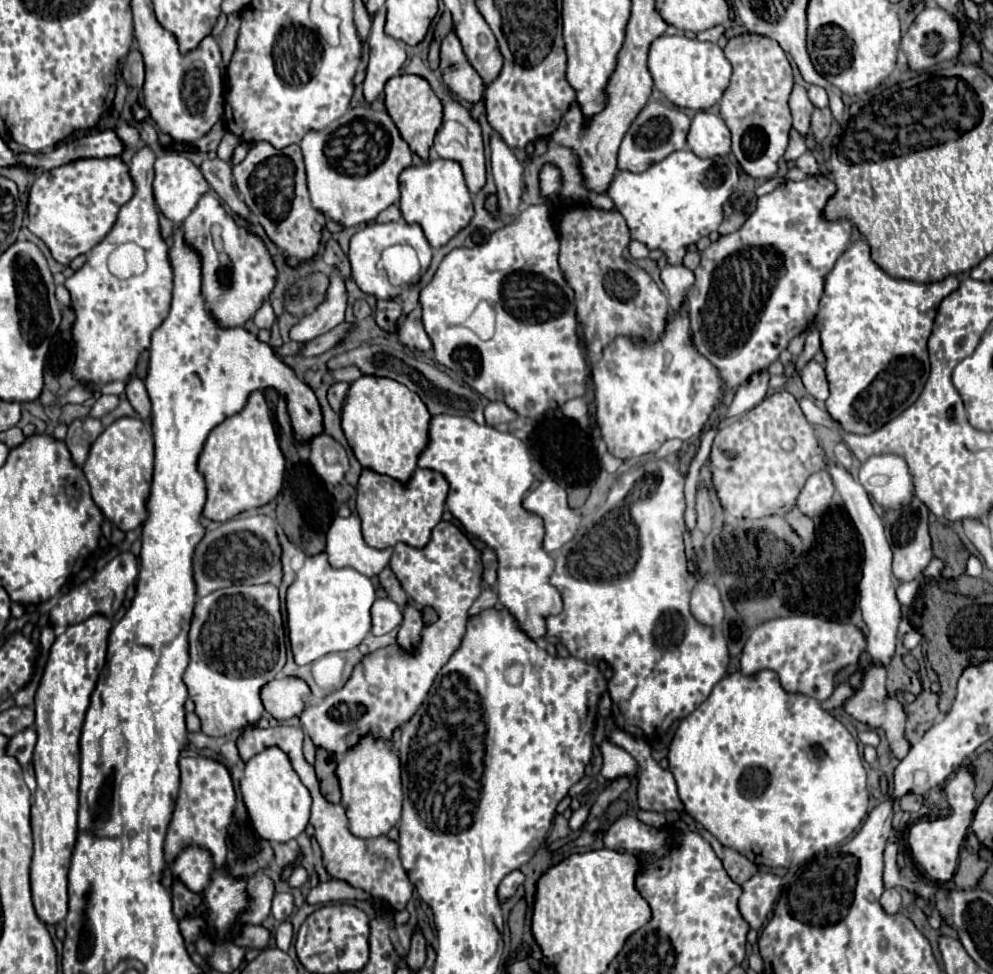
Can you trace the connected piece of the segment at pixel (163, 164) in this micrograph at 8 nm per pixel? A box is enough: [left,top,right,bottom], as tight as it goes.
[154,154,208,222]

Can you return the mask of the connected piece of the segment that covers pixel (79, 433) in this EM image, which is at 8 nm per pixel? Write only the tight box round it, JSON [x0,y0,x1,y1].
[66,418,104,466]

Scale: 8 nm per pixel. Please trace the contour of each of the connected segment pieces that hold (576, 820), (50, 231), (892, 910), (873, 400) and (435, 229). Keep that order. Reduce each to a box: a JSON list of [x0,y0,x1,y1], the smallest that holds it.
[[570,804,590,830],[28,158,134,266],[880,888,902,914],[818,240,960,434],[400,160,474,248]]

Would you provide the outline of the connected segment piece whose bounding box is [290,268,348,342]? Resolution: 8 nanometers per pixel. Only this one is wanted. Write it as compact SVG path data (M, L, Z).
M326 268L326 274L330 278L330 284L328 284L328 294L324 302L314 312L306 314L290 330L290 338L296 342L308 342L324 332L330 332L332 328L344 322L344 312L346 312L346 302L348 302L344 278L338 274L336 268Z

